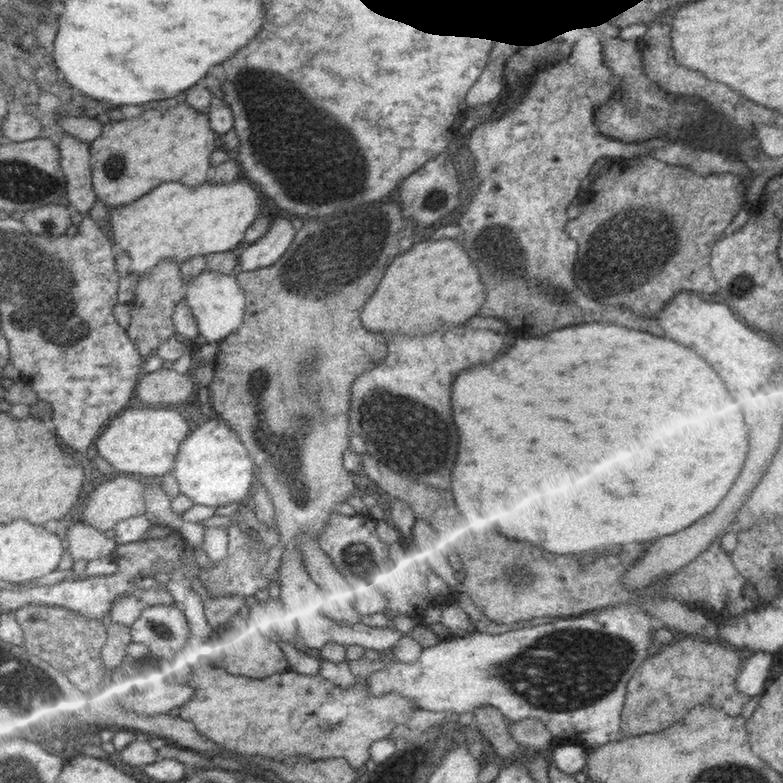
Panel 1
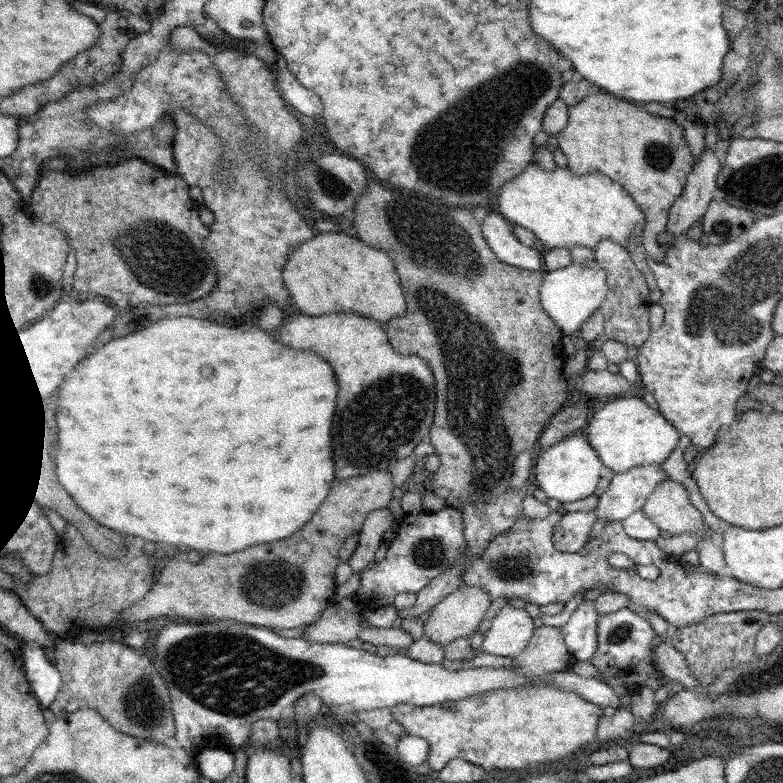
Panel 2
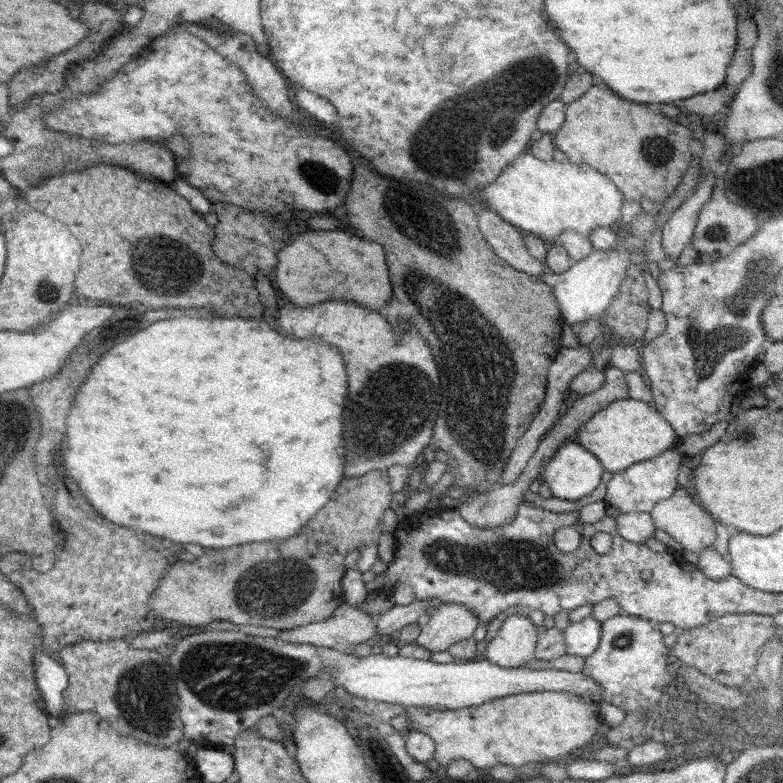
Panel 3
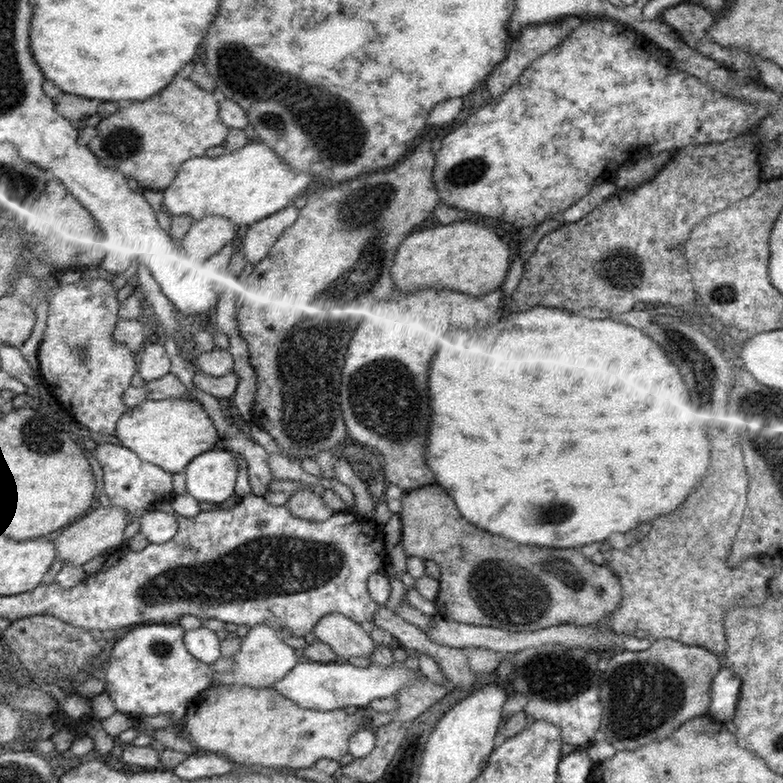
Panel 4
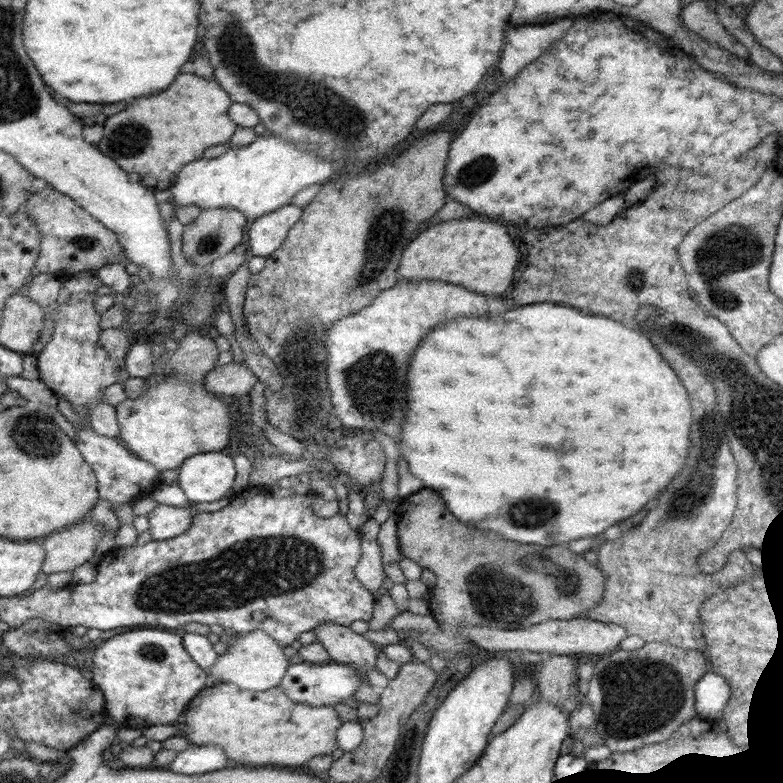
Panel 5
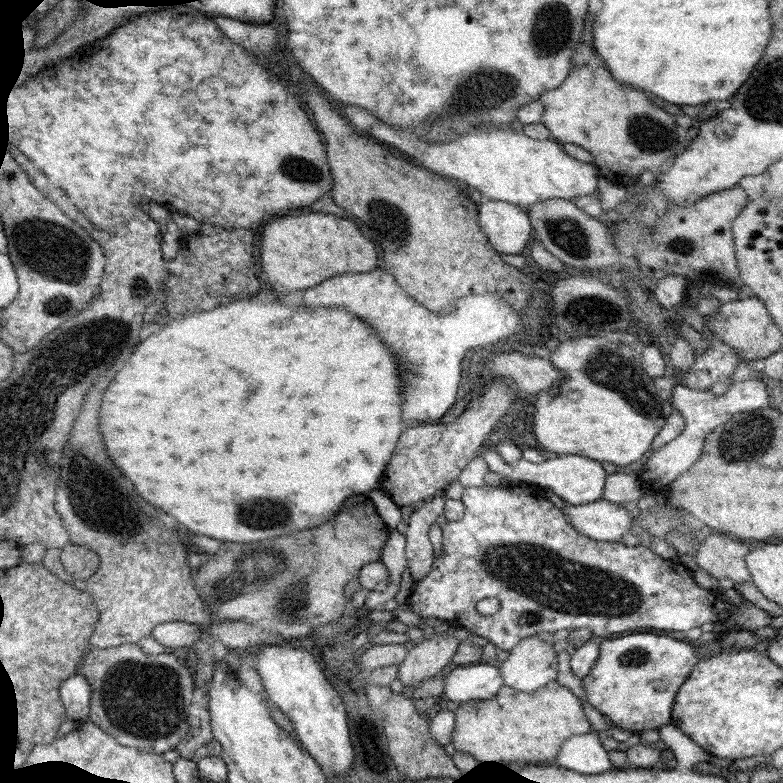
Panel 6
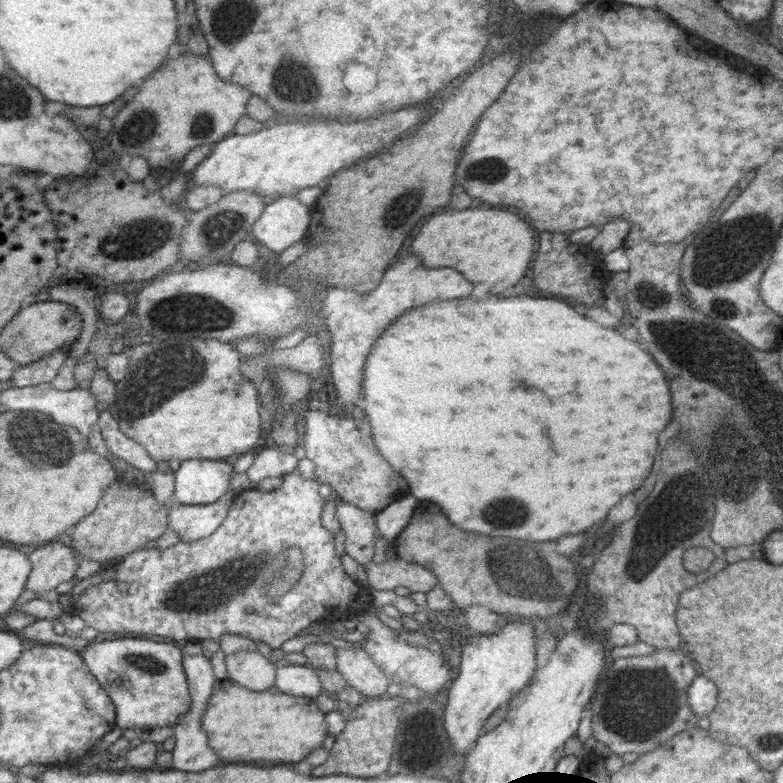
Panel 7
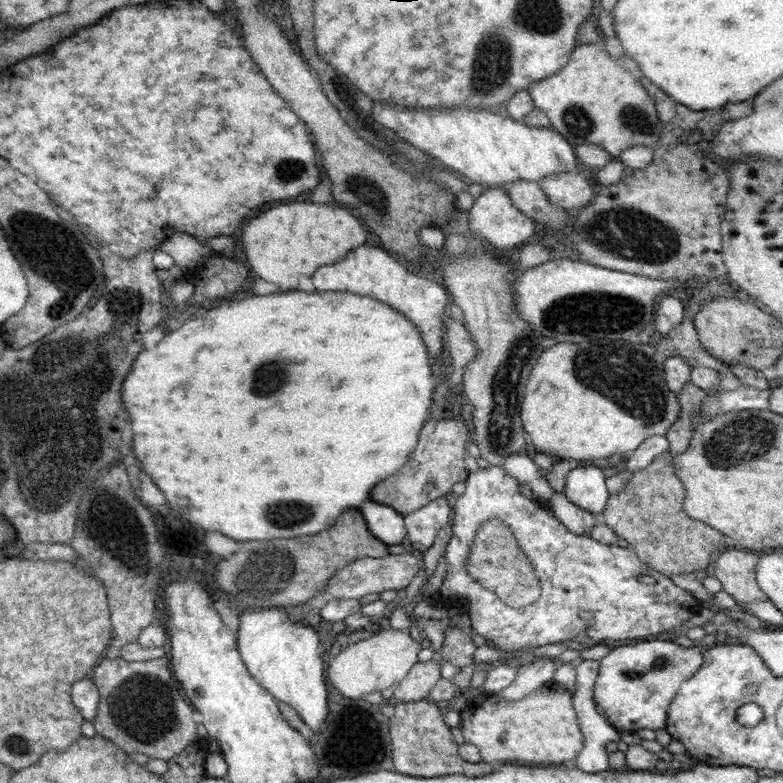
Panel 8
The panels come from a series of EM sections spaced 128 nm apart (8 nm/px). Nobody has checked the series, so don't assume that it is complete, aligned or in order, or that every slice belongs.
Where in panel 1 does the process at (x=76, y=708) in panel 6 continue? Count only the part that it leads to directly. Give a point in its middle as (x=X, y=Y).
(x=752, y=679)

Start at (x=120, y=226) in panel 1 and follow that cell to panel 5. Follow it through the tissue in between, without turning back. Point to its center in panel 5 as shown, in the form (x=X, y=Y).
(x=256, y=179)

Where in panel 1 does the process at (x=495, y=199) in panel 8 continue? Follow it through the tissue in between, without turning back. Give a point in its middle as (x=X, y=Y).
(x=267, y=249)

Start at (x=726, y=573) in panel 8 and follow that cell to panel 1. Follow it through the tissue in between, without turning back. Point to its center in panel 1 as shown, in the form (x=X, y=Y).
(x=108, y=501)

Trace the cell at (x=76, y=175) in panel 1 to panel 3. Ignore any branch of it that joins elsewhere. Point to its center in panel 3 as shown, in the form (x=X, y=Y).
(x=680, y=229)

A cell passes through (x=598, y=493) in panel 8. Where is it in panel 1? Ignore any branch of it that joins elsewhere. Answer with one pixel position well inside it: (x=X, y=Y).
(x=212, y=467)

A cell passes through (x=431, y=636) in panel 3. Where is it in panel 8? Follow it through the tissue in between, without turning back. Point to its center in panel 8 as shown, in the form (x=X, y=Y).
(x=415, y=687)

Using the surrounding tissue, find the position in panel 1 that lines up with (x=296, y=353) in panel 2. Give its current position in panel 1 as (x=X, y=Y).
(x=480, y=355)

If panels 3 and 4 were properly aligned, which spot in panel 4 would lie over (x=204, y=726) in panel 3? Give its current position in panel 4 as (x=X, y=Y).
(x=582, y=728)

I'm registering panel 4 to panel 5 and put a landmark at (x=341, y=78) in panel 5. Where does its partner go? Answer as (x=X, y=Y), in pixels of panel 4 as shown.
(x=337, y=76)

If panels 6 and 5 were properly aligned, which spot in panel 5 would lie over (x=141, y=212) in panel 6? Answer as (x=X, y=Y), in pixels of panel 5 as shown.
(x=641, y=212)

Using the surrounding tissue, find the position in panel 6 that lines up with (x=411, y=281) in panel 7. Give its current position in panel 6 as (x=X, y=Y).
(x=371, y=281)

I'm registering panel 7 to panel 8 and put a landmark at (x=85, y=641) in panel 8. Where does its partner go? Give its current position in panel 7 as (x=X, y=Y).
(x=697, y=641)

